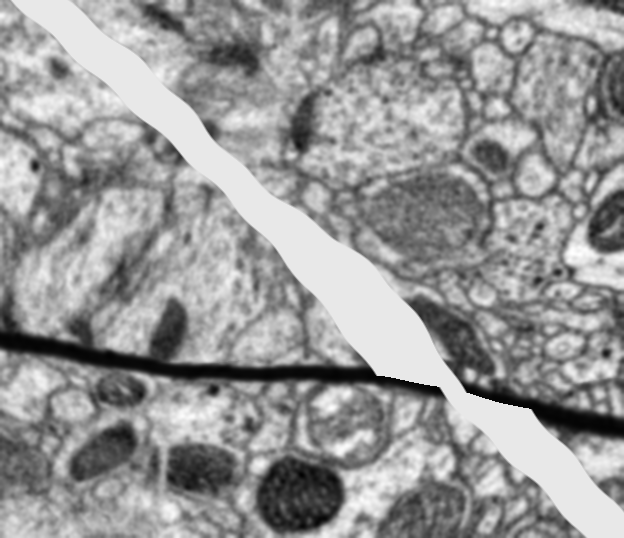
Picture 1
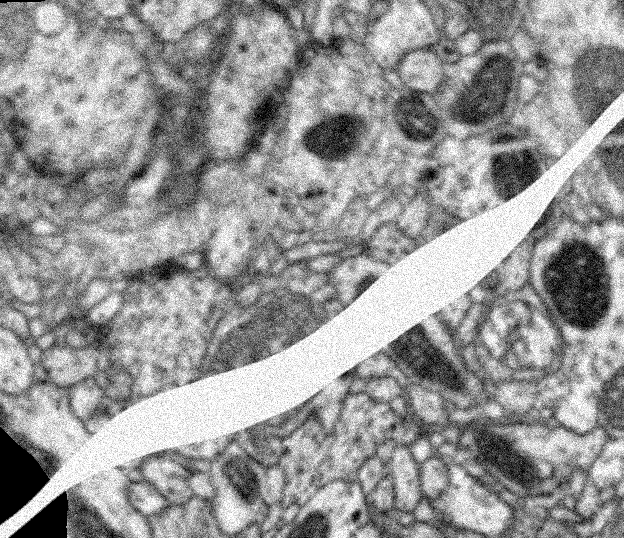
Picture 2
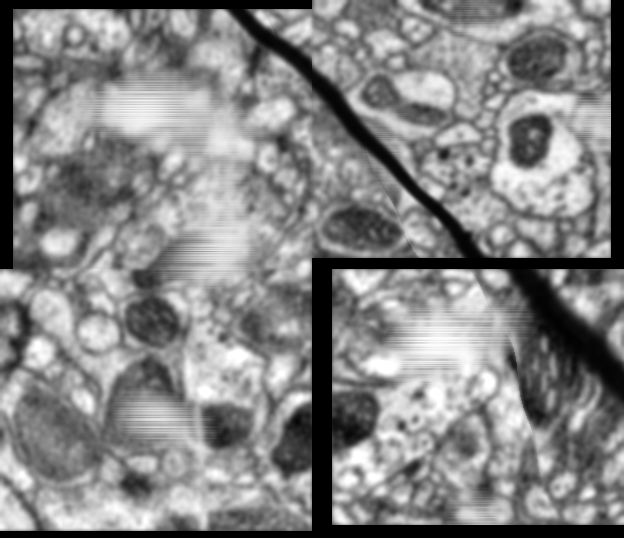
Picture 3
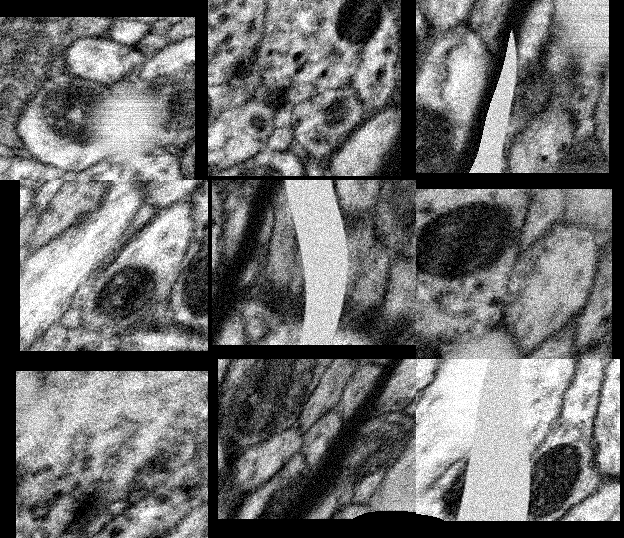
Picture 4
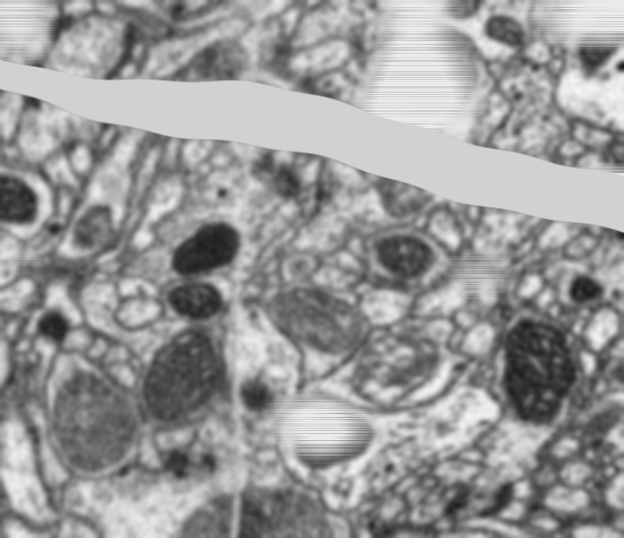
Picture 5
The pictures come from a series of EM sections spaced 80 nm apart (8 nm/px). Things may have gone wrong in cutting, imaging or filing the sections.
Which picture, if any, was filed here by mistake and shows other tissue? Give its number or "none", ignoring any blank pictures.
4

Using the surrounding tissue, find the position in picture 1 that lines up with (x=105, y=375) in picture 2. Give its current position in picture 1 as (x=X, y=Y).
(x=413, y=53)

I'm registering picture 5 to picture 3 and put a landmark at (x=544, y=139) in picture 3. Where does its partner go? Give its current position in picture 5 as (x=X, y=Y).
(x=606, y=61)

